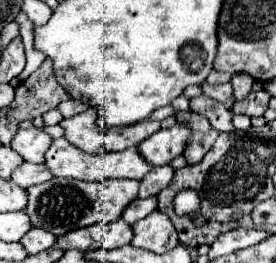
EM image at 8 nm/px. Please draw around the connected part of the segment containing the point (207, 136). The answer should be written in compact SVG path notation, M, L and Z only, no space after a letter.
M183 112L179 120L187 122L193 130L191 142L187 144L187 150L185 150L185 158L189 164L197 164L211 150L219 134L211 128L211 124L203 116L197 116L193 112Z

